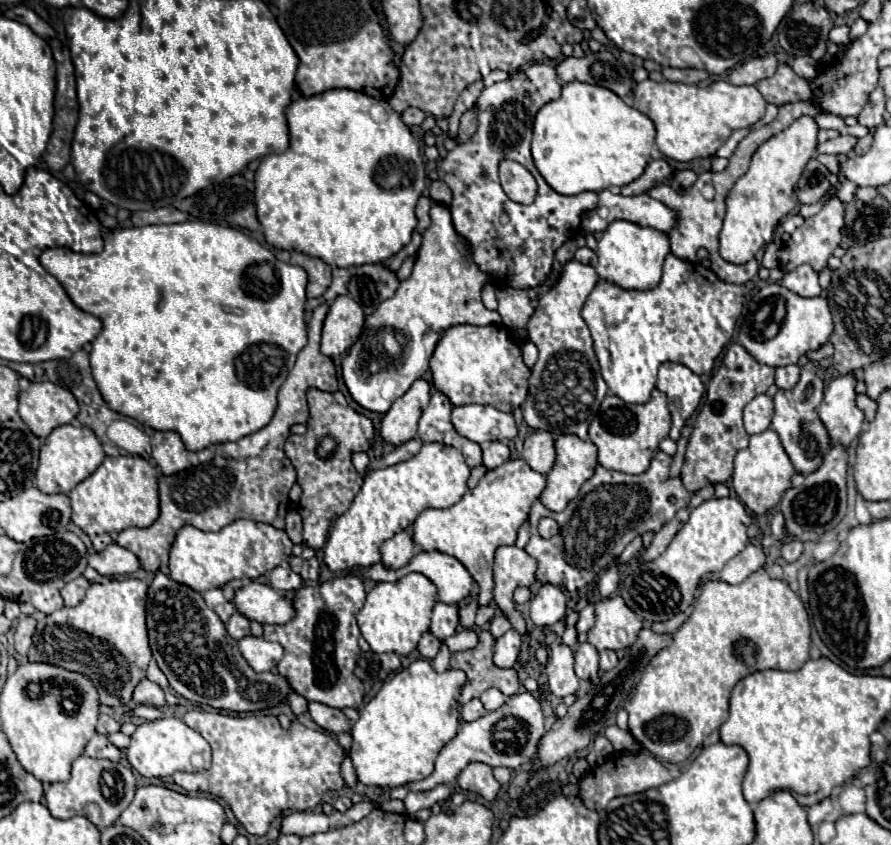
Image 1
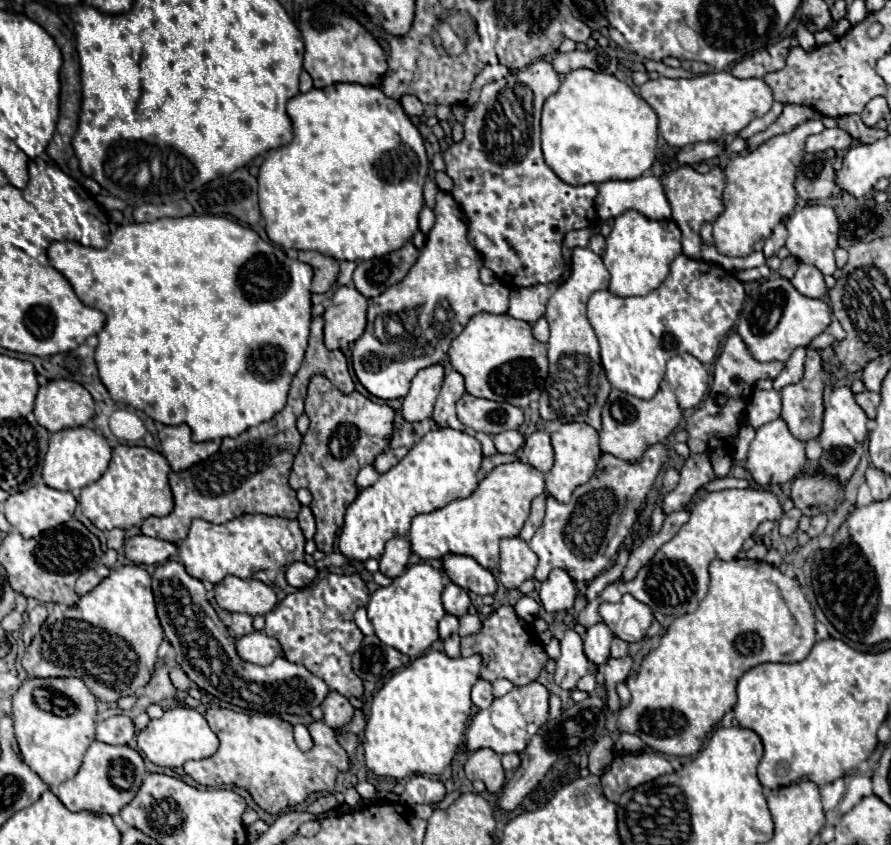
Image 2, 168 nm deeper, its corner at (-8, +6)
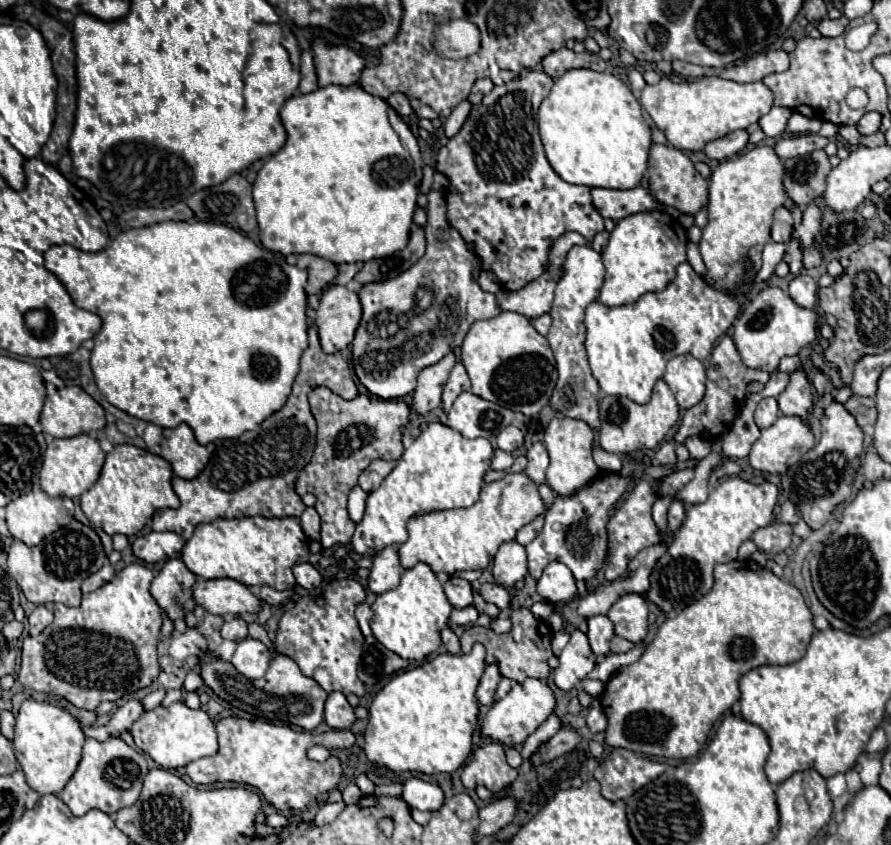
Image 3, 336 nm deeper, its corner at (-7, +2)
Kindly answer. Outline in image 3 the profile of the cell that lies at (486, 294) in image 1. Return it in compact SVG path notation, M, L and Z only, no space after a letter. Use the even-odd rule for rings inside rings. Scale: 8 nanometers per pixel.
M481 272L481 276L479 276L479 286L481 286L483 290L487 290L487 292L493 292L493 294L499 290L499 284L497 284L497 278L495 278L493 272Z

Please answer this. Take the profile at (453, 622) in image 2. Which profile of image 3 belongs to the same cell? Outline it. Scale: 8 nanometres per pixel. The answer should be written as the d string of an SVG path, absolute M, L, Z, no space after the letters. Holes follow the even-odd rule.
M467 606L463 610L453 610L449 616L449 628L457 630L459 626L471 626L477 622L477 610L473 606Z

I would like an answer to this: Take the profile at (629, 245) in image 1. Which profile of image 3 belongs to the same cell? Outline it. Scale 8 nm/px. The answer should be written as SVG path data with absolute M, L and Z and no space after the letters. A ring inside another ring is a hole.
M641 212L619 220L609 236L607 248L603 250L607 274L599 300L605 306L623 306L639 300L647 292L663 290L675 278L675 268L687 260L685 246L685 228L667 212Z

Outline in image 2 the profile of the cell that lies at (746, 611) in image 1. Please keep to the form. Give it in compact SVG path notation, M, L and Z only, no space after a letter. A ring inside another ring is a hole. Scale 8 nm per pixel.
M734 558L730 562L712 560L710 588L698 610L676 618L660 644L650 650L638 670L626 678L630 702L618 714L618 730L640 736L660 754L692 756L702 748L706 734L736 704L736 682L750 668L762 662L800 662L808 656L816 642L814 612L800 590L796 578L788 578L772 564L750 558Z

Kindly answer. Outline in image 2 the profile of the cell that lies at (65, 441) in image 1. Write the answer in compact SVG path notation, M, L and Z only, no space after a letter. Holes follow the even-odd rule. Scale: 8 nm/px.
M86 426L60 430L50 436L50 446L48 446L44 468L42 468L42 478L50 488L56 488L56 490L70 492L76 488L84 488L96 482L106 472L110 454L112 454L112 448L108 440L104 440L104 436L98 434L96 430L90 430Z

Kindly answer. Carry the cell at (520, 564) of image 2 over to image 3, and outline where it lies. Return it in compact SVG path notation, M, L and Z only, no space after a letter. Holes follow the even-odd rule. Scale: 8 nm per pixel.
M511 540L499 546L499 552L493 558L493 578L501 586L513 586L515 582L527 576L527 554L525 548Z

